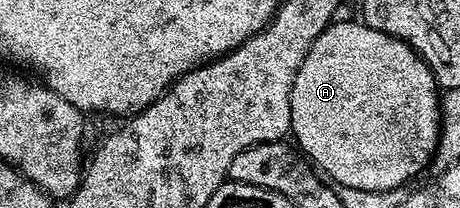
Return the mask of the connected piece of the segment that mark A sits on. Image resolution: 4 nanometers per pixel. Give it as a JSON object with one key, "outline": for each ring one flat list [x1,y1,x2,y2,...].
{"outline":[[333,21,329,23,328,28,314,41,314,45,310,45,310,53,306,53,306,61,302,61,302,65,297,69,292,86,292,96,290,97,291,134,296,135,295,142,298,144,299,150,333,184,353,186,356,189,364,190,394,191,403,188,405,186,403,183,410,182,437,154,442,130,442,95,438,90,436,76,432,74,431,67,411,43,404,42,397,35,387,35,378,29,370,29,362,21,355,22]]}

